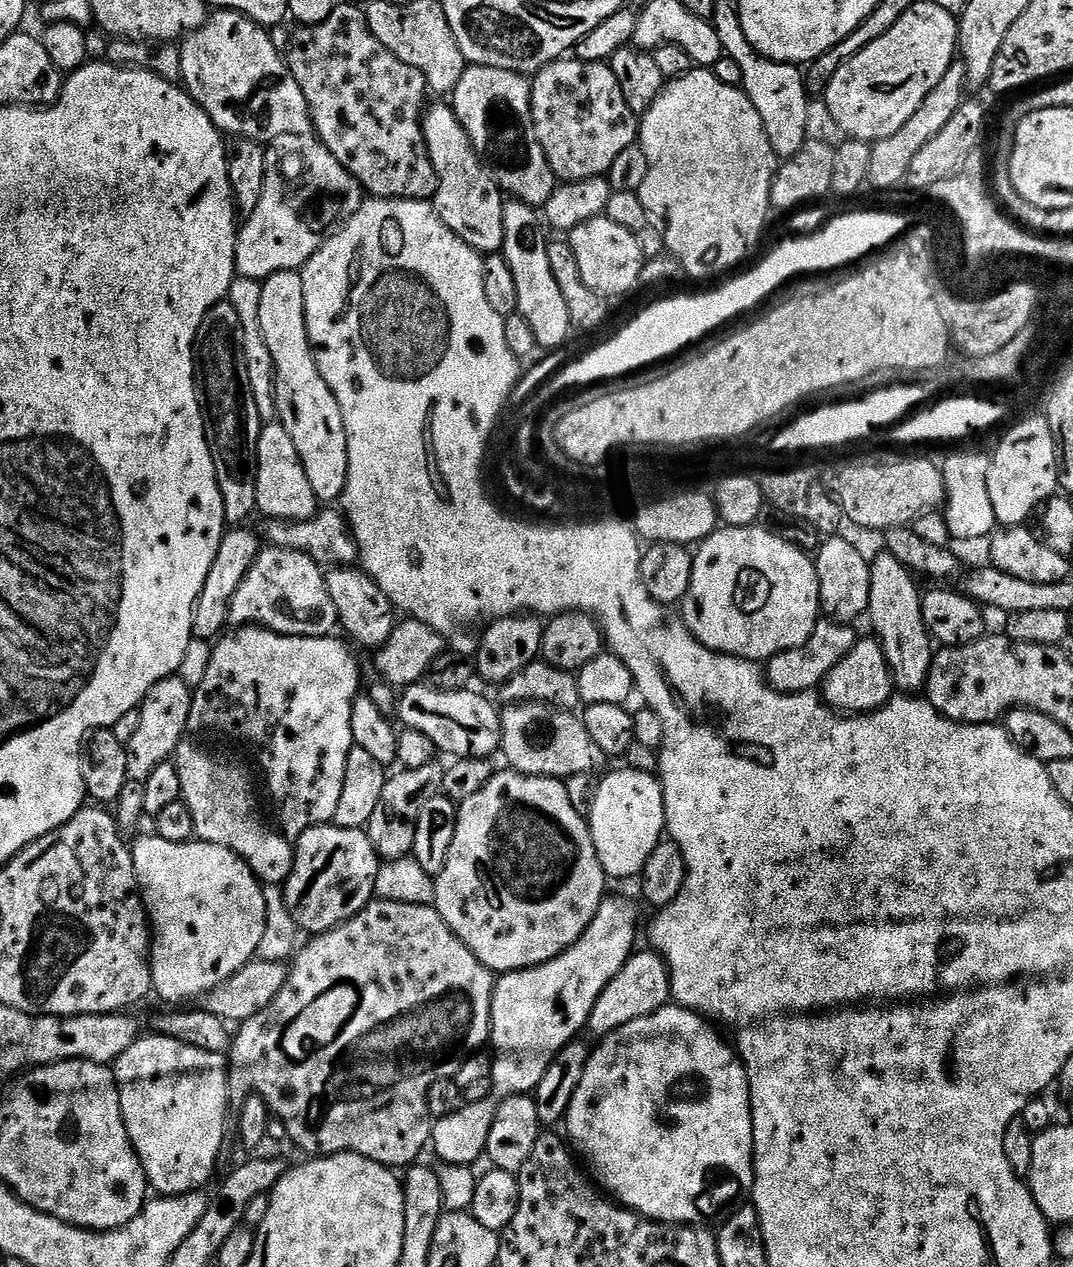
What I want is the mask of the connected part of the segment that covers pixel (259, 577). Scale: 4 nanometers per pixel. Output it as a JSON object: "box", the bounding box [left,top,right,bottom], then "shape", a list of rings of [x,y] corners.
{"box":[228,547,338,636],"shape":[[[265,547],[228,607],[229,625],[268,628],[283,636],[332,636],[337,631],[338,621],[334,602],[330,602],[330,590],[326,590],[325,575],[325,569],[306,554],[285,548]]]}

